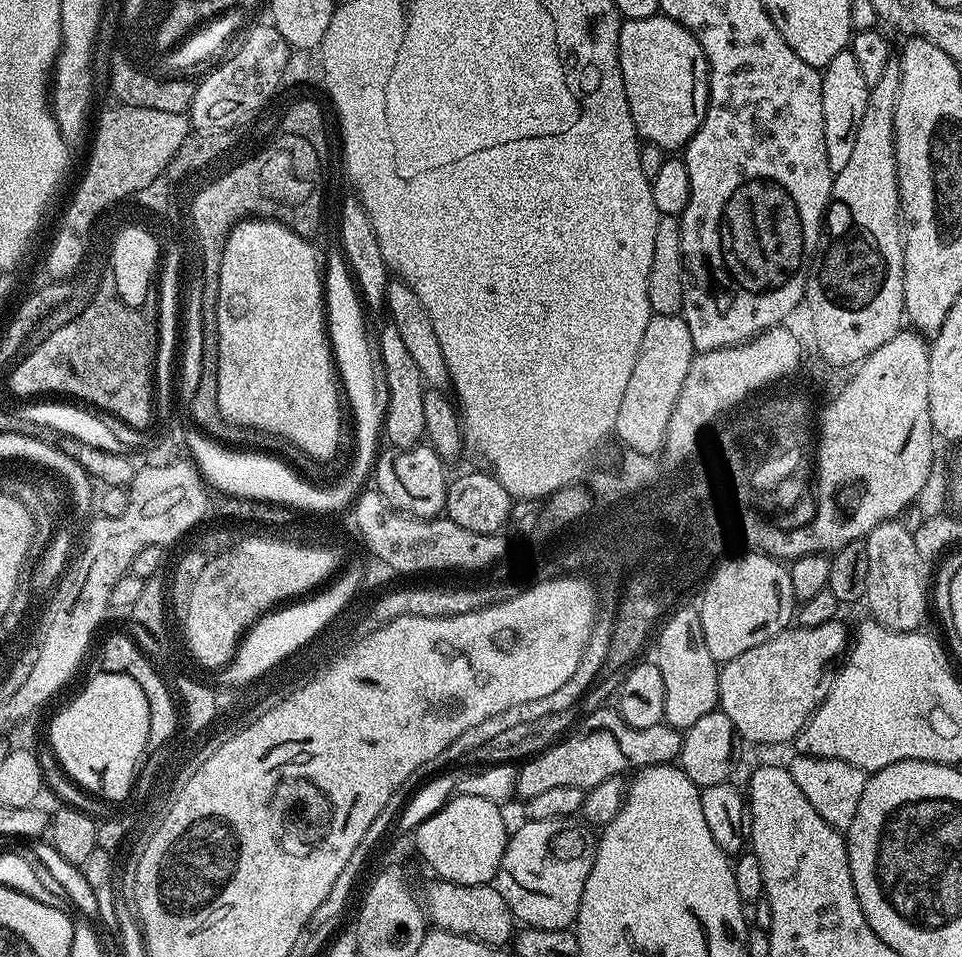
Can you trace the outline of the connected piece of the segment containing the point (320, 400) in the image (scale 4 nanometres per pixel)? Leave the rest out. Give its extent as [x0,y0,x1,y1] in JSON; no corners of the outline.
[218,218,342,461]

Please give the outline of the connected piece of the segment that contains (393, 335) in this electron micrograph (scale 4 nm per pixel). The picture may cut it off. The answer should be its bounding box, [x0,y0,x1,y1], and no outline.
[378,322,426,448]

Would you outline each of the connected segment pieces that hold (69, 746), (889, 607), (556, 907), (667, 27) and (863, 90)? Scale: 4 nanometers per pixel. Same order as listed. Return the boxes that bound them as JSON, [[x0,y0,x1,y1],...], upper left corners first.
[[46,671,150,800],[865,520,932,632],[494,816,597,930],[618,14,708,150],[822,50,869,174]]

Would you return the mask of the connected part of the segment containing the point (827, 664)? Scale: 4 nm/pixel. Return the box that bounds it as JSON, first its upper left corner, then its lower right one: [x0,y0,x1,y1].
[718,619,850,744]

